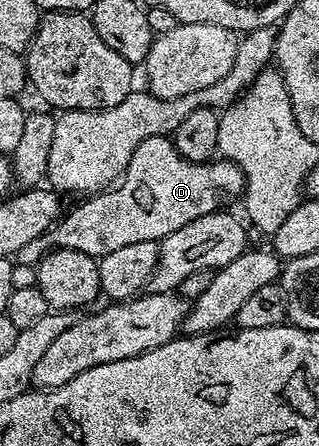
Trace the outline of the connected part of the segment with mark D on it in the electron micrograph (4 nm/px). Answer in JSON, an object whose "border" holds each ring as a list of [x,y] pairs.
{"border":[[[146,135],[144,142],[136,146],[132,162],[124,165],[124,171],[122,181],[115,188],[87,195],[83,204],[76,205],[70,213],[67,211],[45,235],[20,249],[17,263],[37,265],[53,248],[80,250],[80,254],[101,258],[132,243],[161,242],[168,234],[180,230],[180,226],[219,211],[229,205],[226,204],[229,200],[237,201],[245,186],[245,176],[233,162],[223,158],[205,164],[185,160],[174,149],[169,135]]]}

